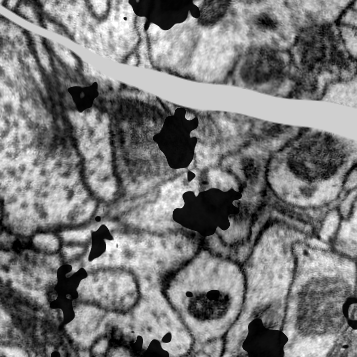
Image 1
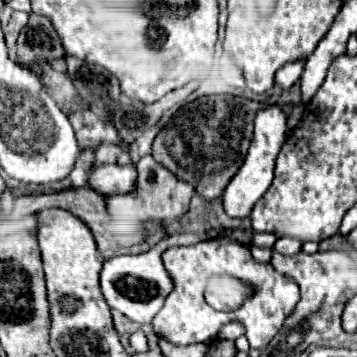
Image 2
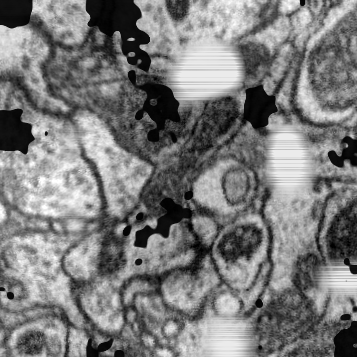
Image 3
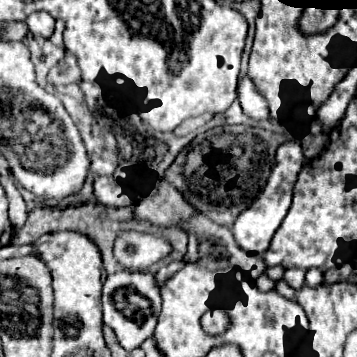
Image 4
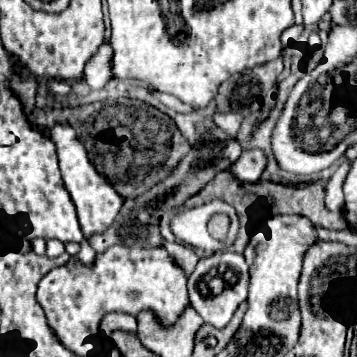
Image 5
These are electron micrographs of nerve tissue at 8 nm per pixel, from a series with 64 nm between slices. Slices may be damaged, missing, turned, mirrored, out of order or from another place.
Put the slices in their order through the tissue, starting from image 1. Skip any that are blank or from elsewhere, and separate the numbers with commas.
1, 2, 4, 5, 3

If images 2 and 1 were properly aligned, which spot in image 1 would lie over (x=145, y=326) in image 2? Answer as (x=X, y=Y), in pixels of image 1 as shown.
(x=198, y=346)

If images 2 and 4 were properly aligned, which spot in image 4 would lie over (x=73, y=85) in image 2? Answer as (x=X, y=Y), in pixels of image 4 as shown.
(x=96, y=113)

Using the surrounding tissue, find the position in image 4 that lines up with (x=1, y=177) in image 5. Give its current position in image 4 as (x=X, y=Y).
(x=349, y=207)

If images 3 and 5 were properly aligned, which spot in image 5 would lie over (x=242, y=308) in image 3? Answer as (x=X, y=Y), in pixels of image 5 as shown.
(x=222, y=344)

